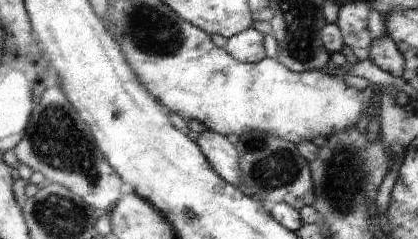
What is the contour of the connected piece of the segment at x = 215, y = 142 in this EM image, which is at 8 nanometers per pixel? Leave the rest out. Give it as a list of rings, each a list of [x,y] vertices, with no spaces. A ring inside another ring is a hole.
[[[205,130],[199,133],[197,145],[204,152],[204,156],[212,164],[213,169],[225,181],[241,188],[241,167],[239,167],[239,154],[235,146],[229,142],[226,136],[213,130]]]

